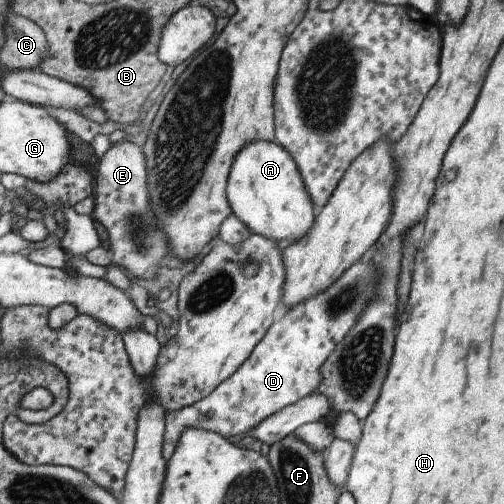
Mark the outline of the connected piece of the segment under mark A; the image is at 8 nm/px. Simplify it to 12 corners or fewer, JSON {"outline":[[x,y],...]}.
{"outline":[[249,143],[228,178],[234,213],[280,244],[316,209],[295,157]]}

